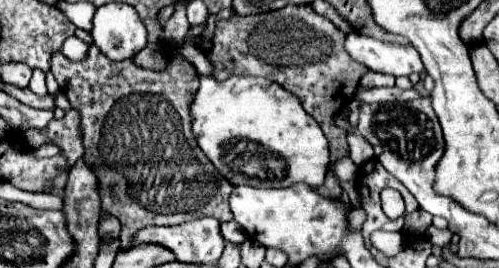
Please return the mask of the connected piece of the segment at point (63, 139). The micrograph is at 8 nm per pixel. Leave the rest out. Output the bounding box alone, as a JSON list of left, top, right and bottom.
[24,110,84,170]

